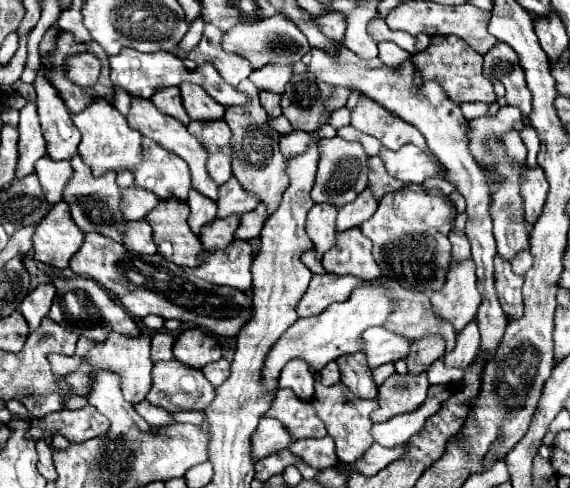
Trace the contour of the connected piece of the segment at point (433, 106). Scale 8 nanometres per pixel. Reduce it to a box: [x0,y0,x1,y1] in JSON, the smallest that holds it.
[309,46,507,360]

